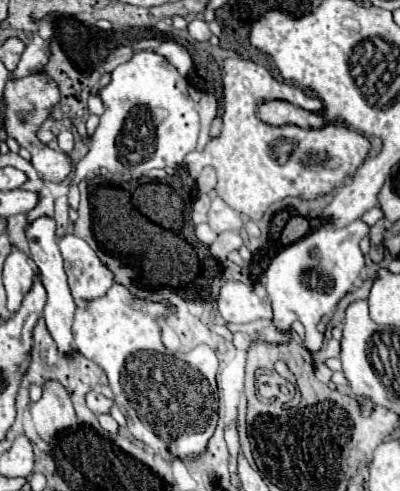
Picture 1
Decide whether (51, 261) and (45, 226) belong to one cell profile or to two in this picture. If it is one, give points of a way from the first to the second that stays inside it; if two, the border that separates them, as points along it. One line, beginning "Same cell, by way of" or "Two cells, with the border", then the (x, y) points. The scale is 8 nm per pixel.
Same cell, by way of (45, 244)

